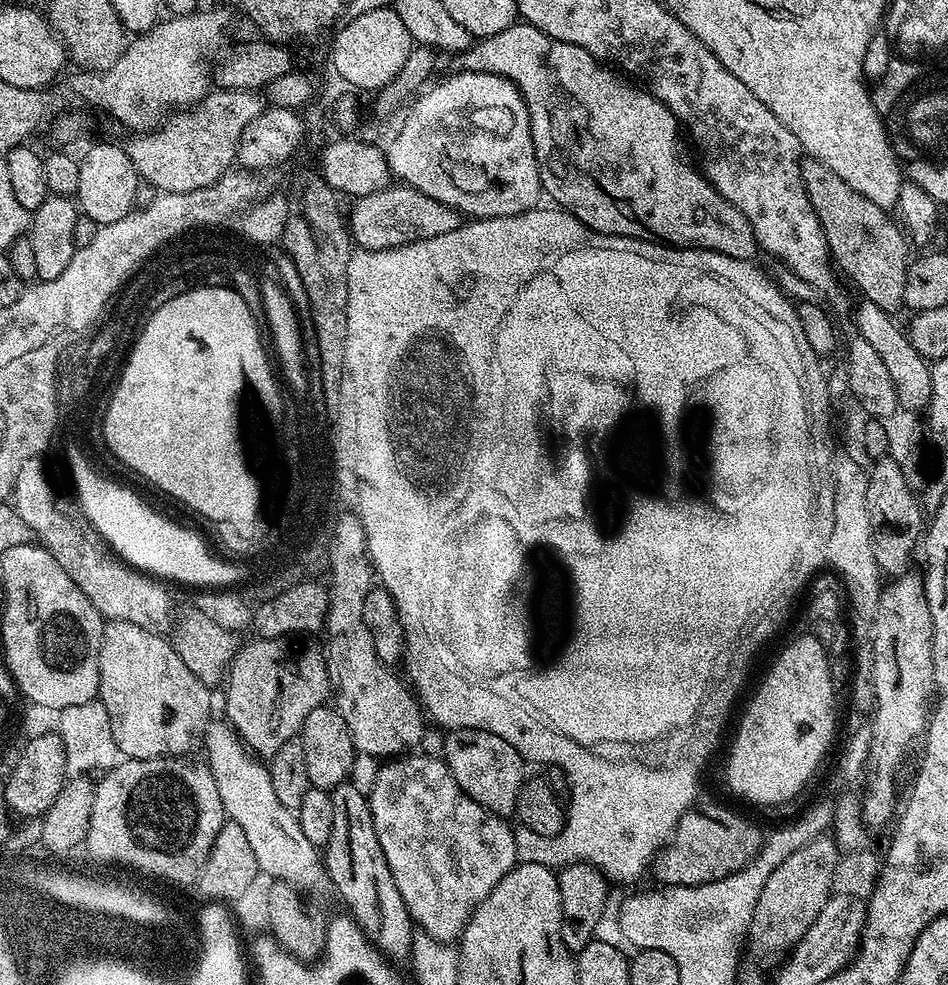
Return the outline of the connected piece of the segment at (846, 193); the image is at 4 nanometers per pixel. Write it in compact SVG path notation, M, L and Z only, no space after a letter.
M803 157L800 173L826 234L828 251L839 271L856 284L865 299L874 302L883 312L894 314L903 309L905 278L910 263L909 243L903 229L896 222L894 224L885 209L851 189L834 170L818 159Z

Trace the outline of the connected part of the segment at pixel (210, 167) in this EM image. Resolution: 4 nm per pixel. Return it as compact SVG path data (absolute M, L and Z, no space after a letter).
M212 90L192 107L169 115L159 126L150 132L136 134L131 137L129 144L123 145L124 152L130 158L134 170L140 175L141 181L161 192L189 192L216 184L236 164L238 142L242 138L242 130L250 126L254 118L262 111L262 100L252 90Z

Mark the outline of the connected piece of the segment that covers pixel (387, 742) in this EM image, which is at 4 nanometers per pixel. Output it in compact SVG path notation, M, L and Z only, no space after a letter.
M352 510L345 511L345 517L339 524L339 529L336 532L336 548L332 548L332 560L340 566L334 574L338 580L336 584L331 584L328 592L328 617L324 620L324 627L322 629L322 651L324 654L324 661L326 662L326 670L328 671L328 687L330 689L331 699L334 701L334 707L340 713L342 719L346 722L346 726L352 735L352 741L356 747L357 753L364 753L366 755L375 756L377 758L396 758L401 754L407 753L409 750L421 743L426 735L426 728L424 728L424 720L426 721L425 713L422 711L421 705L418 703L417 697L414 695L413 689L409 687L403 679L400 680L396 676L392 676L393 669L385 666L378 658L378 654L374 650L374 638L370 638L370 630L366 630L366 622L362 622L362 605L366 603L366 594L374 586L374 569L368 558L368 539L364 533L364 524L359 521L357 513Z

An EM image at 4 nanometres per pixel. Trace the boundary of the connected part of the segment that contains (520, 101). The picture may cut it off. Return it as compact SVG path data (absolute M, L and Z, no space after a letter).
M459 71L454 74L423 91L405 111L404 122L385 151L391 175L400 179L397 181L403 185L418 189L468 218L495 220L528 212L539 203L543 188L529 110L521 92L504 76L489 72Z

